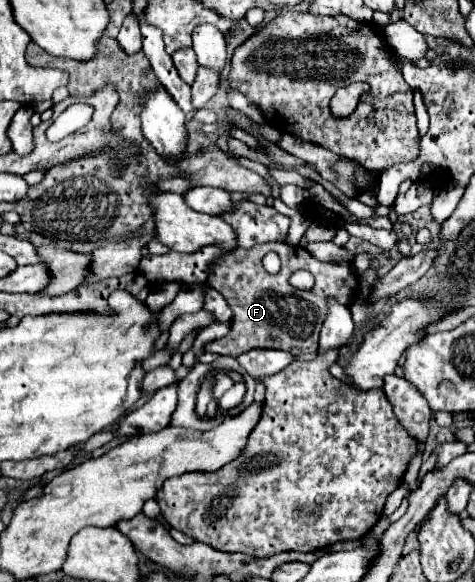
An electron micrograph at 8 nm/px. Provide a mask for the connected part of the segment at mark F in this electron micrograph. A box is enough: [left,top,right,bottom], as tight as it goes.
[205,243,359,357]

